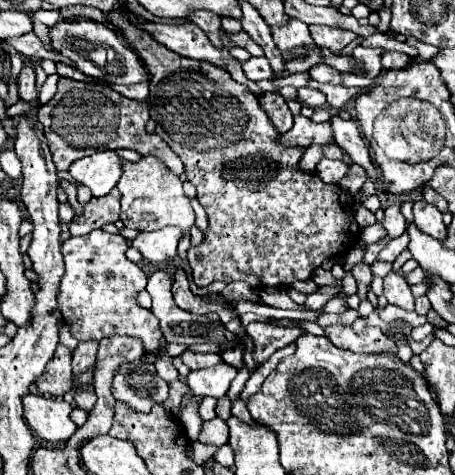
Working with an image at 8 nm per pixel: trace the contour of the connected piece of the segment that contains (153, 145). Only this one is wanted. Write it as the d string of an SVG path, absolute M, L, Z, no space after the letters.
M64 77L58 80L56 96L38 108L38 122L44 126L44 136L58 170L68 170L76 158L90 156L98 150L130 148L144 156L156 154L176 176L180 176L184 172L184 164L166 142L162 142L156 134L146 132L148 120L150 112L146 100L130 100L108 86L94 86Z

